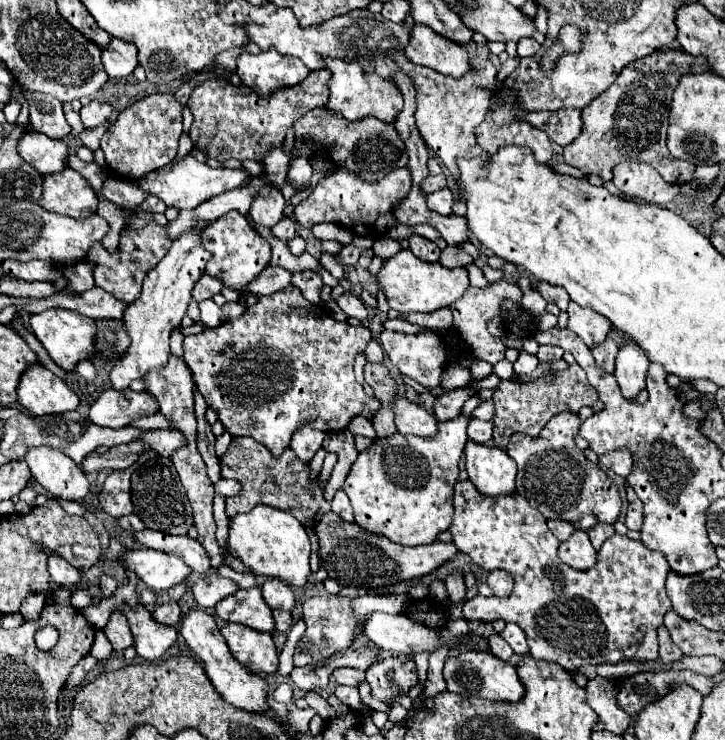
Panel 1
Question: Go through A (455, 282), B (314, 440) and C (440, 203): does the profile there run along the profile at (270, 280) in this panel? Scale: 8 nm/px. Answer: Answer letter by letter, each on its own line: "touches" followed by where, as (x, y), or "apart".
A: apart
B: apart
C: apart

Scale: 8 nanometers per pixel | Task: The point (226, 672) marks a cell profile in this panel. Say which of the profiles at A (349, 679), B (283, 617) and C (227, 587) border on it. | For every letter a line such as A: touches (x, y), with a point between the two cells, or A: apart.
A: apart
B: apart
C: touches (203, 608)

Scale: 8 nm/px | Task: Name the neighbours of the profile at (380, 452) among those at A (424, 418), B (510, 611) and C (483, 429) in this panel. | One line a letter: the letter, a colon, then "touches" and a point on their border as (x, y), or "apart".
A: touches (418, 435)
B: touches (453, 504)
C: touches (466, 429)

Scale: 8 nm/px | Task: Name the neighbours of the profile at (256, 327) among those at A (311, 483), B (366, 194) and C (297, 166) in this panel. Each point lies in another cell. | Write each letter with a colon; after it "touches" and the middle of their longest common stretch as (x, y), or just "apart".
A: touches (263, 444)
B: apart
C: apart

